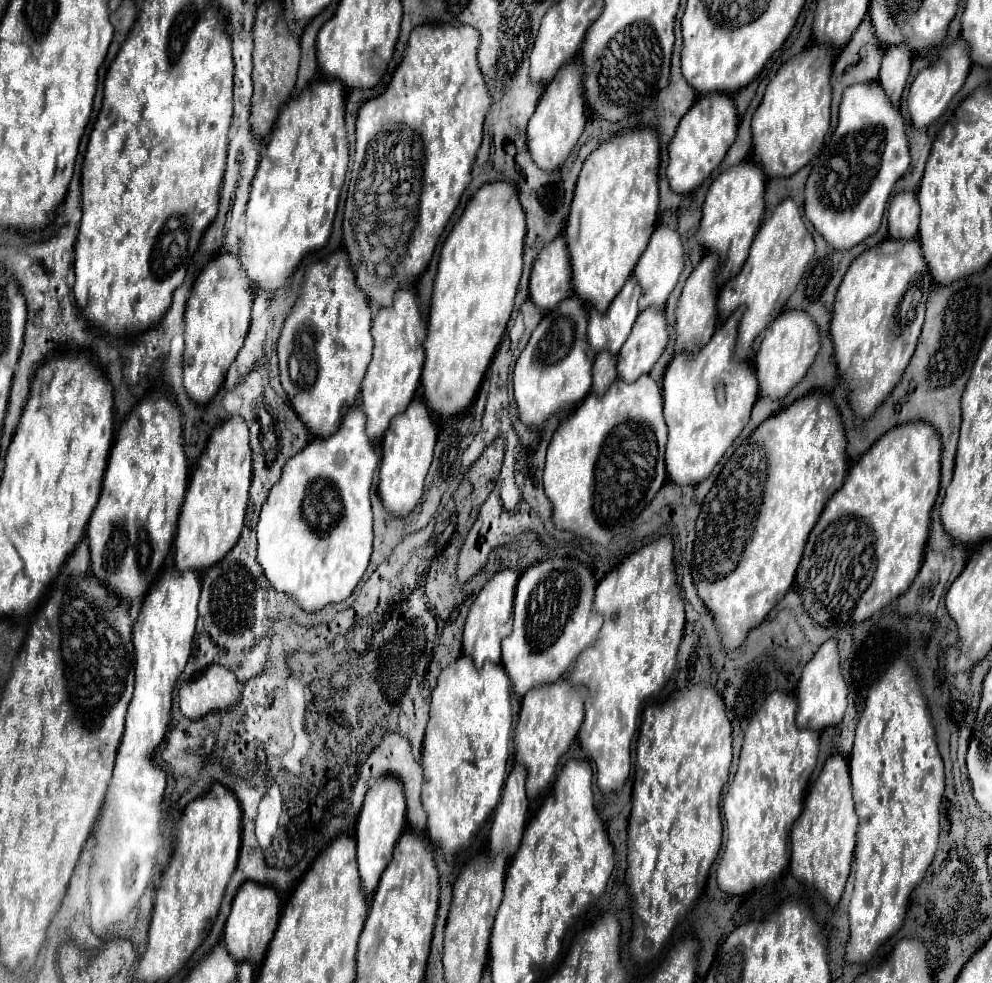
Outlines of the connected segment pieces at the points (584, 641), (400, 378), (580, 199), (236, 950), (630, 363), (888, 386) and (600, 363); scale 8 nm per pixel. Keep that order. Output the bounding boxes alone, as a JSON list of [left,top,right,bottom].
[[502,557,604,697],[362,293,428,441],[566,127,660,311],[224,881,280,965],[618,309,668,381],[830,239,932,423],[592,349,616,395]]

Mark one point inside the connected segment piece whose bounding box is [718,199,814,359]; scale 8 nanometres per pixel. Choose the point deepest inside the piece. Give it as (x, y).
(782, 248)

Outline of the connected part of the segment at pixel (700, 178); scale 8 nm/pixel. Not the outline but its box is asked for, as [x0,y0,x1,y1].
[668,93,738,193]

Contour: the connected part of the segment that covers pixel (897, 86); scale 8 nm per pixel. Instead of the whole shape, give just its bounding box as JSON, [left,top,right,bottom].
[878,45,912,107]

